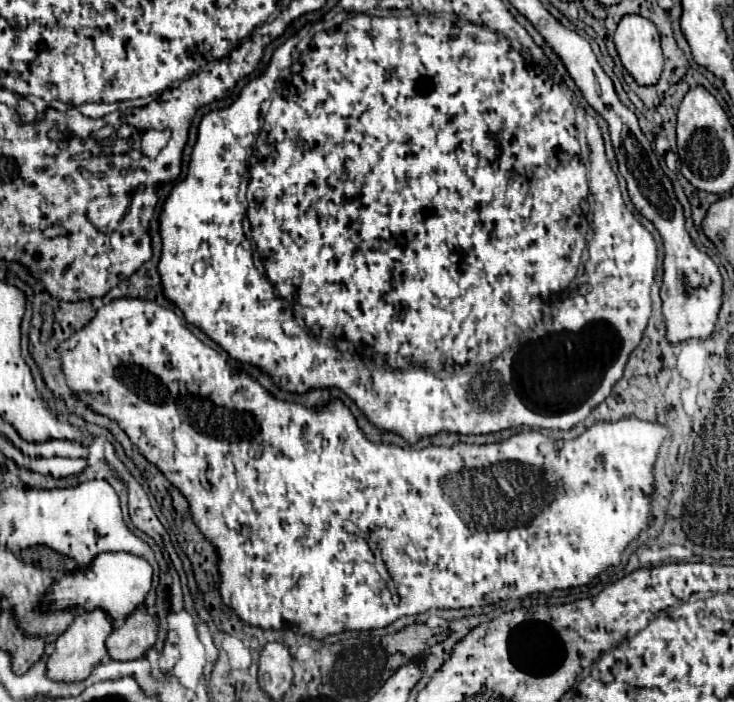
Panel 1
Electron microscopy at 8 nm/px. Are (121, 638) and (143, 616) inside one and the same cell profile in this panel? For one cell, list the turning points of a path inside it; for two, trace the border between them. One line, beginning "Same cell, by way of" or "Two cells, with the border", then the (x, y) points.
Same cell, by way of (130, 626)

